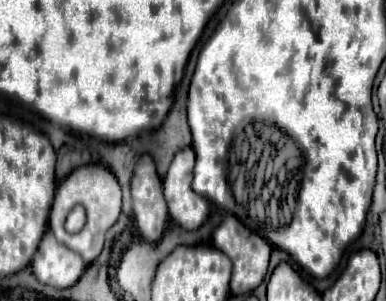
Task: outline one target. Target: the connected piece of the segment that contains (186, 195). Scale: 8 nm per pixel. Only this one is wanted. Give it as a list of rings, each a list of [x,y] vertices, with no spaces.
[[[188,146],[176,152],[164,178],[164,196],[170,218],[184,230],[198,230],[210,210],[208,200],[192,190],[192,168],[194,150]]]

